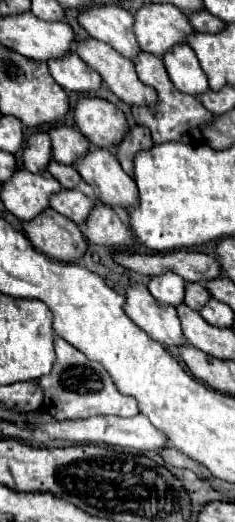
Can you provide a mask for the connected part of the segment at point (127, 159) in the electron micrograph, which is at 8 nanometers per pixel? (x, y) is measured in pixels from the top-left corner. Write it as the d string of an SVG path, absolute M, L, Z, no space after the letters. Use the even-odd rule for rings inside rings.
M132 126L124 138L120 140L120 144L116 146L116 152L118 152L118 162L122 166L122 170L126 170L130 176L132 176L132 158L136 156L136 152L140 150L150 150L154 144L152 144L152 138L150 138L150 130L146 126Z

